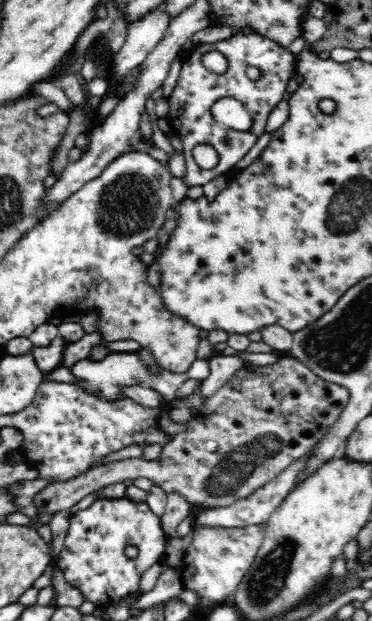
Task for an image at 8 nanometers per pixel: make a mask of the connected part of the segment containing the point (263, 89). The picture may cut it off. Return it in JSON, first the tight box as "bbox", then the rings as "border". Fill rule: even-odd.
{"bbox":[166,32,298,188],"border":[[[237,32],[228,39],[200,43],[182,57],[177,84],[168,96],[169,111],[166,121],[171,124],[172,131],[182,141],[187,166],[187,174],[183,181],[189,188],[195,186],[202,188],[219,176],[228,175],[251,152],[251,148],[257,144],[257,139],[267,132],[265,128],[269,114],[281,100],[284,100],[283,96],[288,92],[287,84],[297,74],[298,62],[297,54],[291,52],[287,46],[281,46],[278,42],[256,32]],[[209,50],[218,50],[229,59],[225,74],[213,74],[203,66],[201,56]],[[251,66],[260,72],[255,80],[247,77],[247,69]],[[225,97],[235,98],[245,105],[253,118],[253,126],[249,132],[233,130],[215,120],[211,107],[217,100]],[[199,144],[211,145],[219,153],[219,164],[215,169],[202,170],[195,163],[192,152]]]}

